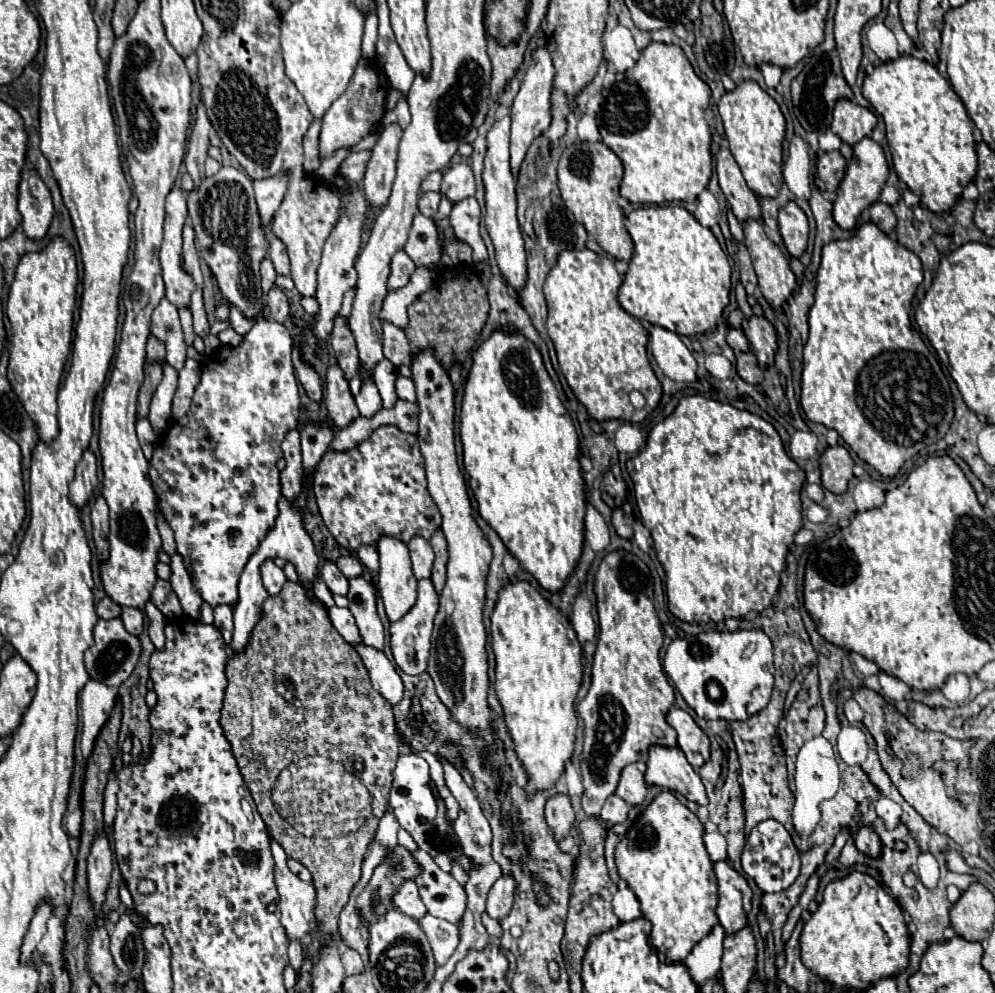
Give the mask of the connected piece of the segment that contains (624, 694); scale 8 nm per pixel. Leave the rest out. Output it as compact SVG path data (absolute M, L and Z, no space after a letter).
M617 550L603 558L595 576L597 596L597 620L599 636L593 660L593 678L587 696L579 702L577 712L585 722L585 744L581 754L581 776L583 776L583 810L589 816L599 816L605 800L615 792L621 770L633 762L647 762L647 750L651 746L677 746L677 732L667 724L665 716L673 706L675 692L663 672L659 650L663 644L661 624L653 606L653 578L641 558L635 554Z

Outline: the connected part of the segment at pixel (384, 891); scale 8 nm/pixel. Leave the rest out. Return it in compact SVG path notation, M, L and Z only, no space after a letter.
M399 844L395 848L391 848L391 850L387 850L383 860L375 866L371 880L367 882L367 886L357 896L357 902L355 902L355 910L357 910L357 916L361 918L363 926L369 928L369 924L375 924L377 920L381 920L381 916L385 916L385 912L393 910L395 908L393 896L397 894L397 888L407 880L415 880L419 874L421 874L421 866L417 864L417 860L413 860L411 850L407 850L407 848L399 846Z

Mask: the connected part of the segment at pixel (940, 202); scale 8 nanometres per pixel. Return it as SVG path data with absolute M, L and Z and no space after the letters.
M905 54L897 60L889 60L881 66L875 66L875 70L865 76L863 96L885 120L887 142L897 176L907 184L911 192L915 192L921 198L921 204L927 206L931 212L949 212L961 196L963 188L973 180L977 170L973 122L967 116L963 100L955 94L951 84L937 72L933 64Z

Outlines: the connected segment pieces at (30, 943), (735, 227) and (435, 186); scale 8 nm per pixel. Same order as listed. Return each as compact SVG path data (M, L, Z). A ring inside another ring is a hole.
M43 904L43 906L37 908L37 912L35 912L31 924L29 924L29 932L27 932L27 936L23 940L23 946L21 946L21 960L27 960L33 954L35 946L39 944L39 940L45 936L49 912L51 912L49 904Z
M729 206L727 207L727 219L732 238L735 241L742 241L744 239L742 224L735 218Z
M433 172L433 174L429 174L427 180L425 180L423 186L421 186L421 194L425 194L427 190L439 190L439 186L441 186L441 178L443 178L441 172Z

